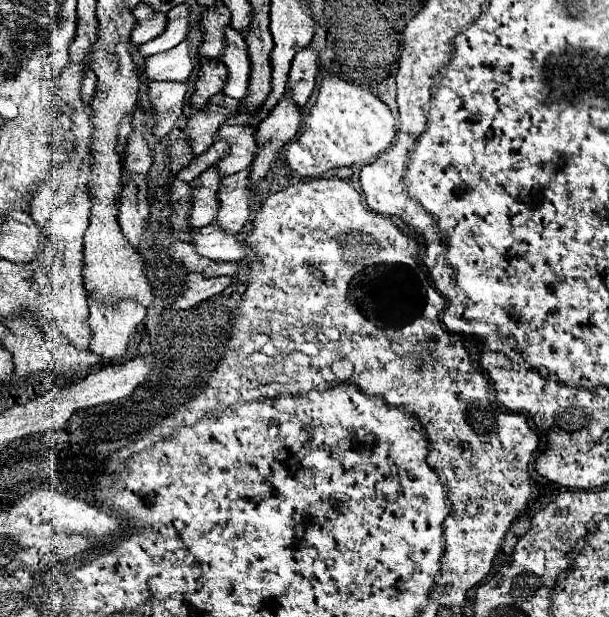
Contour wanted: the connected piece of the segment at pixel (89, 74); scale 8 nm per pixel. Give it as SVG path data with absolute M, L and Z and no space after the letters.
M86 68L84 70L84 78L82 78L82 94L80 94L84 102L92 100L94 88L96 88L96 74L90 68Z

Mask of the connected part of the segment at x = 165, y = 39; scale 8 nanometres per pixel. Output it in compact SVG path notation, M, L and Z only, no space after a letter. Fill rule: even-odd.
M178 4L168 12L168 26L164 28L164 32L160 34L160 38L146 42L142 46L138 46L138 52L146 58L158 52L168 52L174 46L178 46L190 28L190 16L188 16L188 6L186 4Z

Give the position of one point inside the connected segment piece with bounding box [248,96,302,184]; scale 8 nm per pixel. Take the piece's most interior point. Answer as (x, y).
(279, 128)

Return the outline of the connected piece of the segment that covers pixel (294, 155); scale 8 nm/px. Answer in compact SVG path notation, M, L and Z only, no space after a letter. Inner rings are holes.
M328 74L326 78L322 78L316 104L310 108L310 114L302 122L300 136L292 140L288 148L284 148L284 156L288 166L302 176L300 181L309 178L344 180L344 174L336 172L340 172L342 168L350 168L348 166L352 164L372 162L376 156L388 150L392 140L394 140L394 116L390 108L374 92L352 82L346 82L336 74L332 76Z

